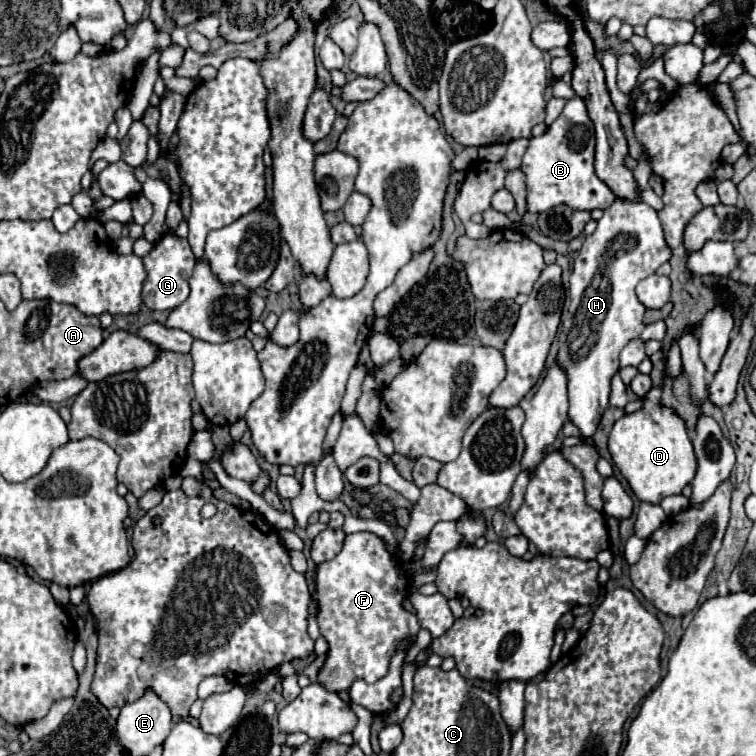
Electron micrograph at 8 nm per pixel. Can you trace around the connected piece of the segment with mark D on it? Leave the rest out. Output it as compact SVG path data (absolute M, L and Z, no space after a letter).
M652 388L644 396L640 410L622 416L614 424L608 440L612 460L634 494L642 502L652 504L660 504L666 496L680 494L696 474L696 456L686 432L686 422L672 408L660 404L660 392L660 388Z

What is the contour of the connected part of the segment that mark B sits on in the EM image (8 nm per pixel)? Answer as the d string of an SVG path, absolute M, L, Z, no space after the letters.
M576 96L566 102L562 114L544 136L530 140L524 154L522 172L526 174L528 212L540 214L558 204L568 204L574 210L604 210L616 200L614 192L596 176L594 144L594 124L586 112L584 100Z

